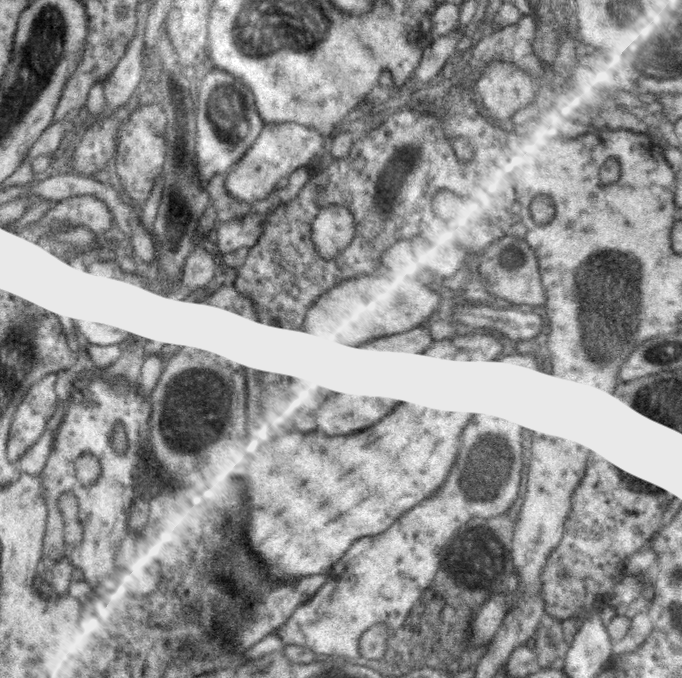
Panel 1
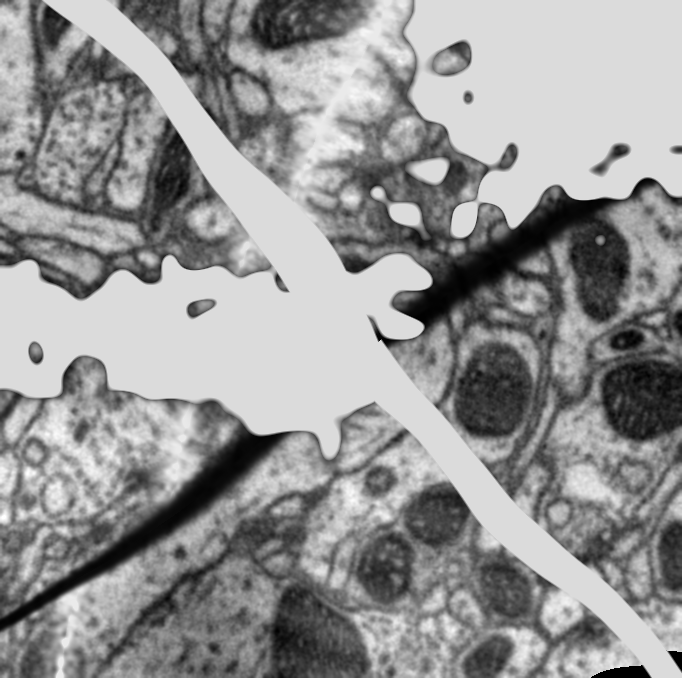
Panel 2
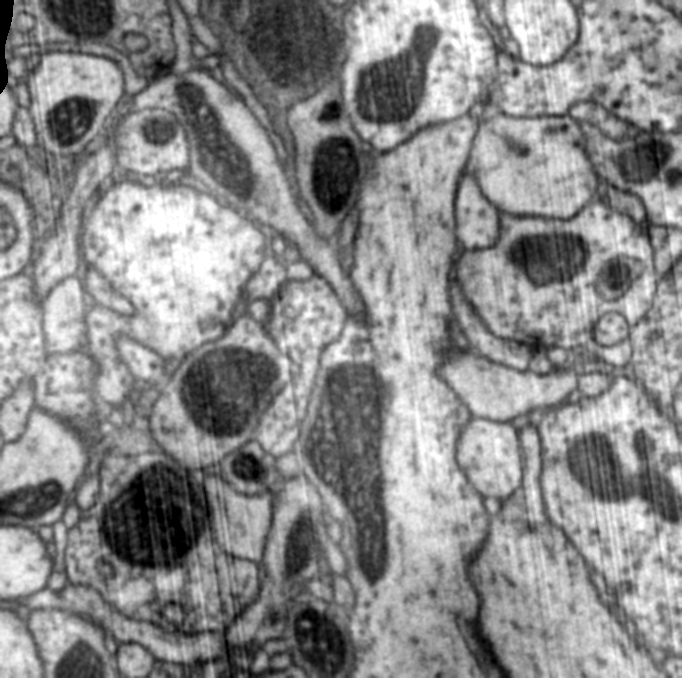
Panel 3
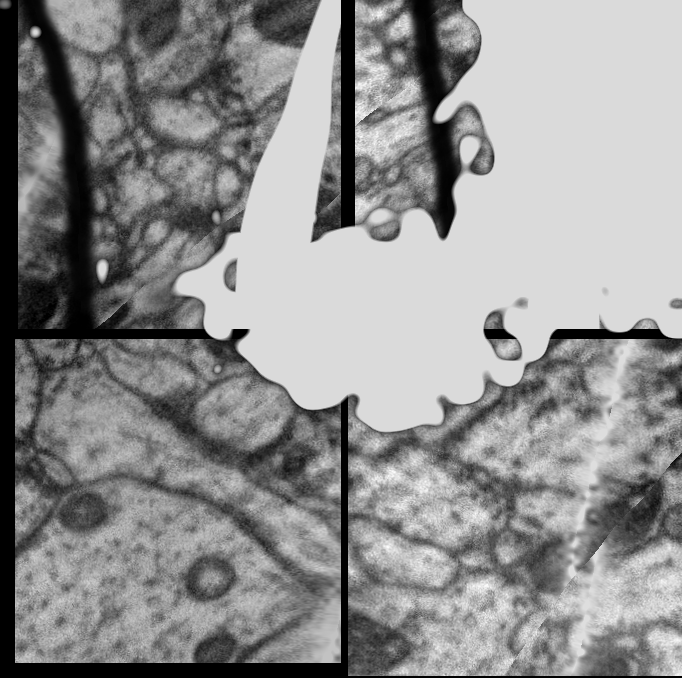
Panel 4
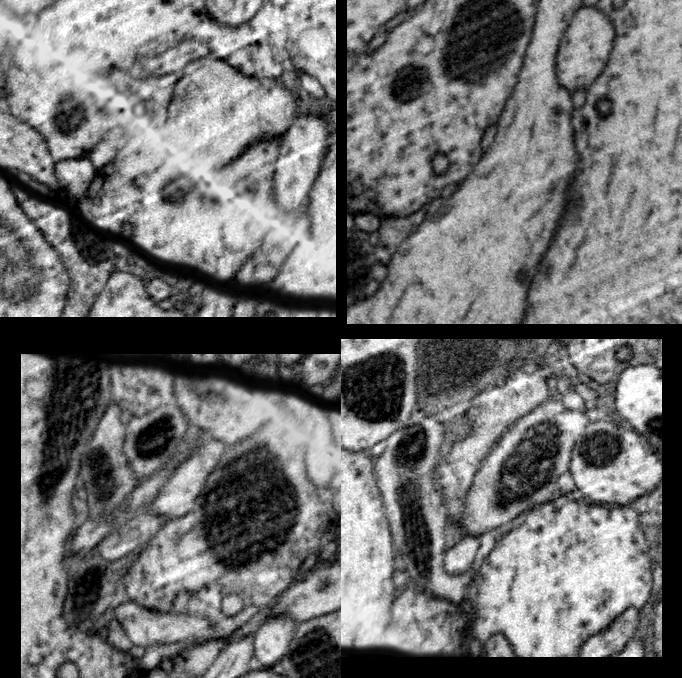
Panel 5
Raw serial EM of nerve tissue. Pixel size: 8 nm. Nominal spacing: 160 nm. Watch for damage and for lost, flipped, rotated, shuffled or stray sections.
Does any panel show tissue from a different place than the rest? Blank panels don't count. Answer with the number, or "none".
4

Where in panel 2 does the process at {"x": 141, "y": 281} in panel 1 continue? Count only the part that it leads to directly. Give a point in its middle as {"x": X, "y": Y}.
{"x": 89, "y": 268}

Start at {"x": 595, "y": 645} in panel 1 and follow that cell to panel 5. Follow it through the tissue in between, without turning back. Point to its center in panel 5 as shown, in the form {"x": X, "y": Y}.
{"x": 272, "y": 640}

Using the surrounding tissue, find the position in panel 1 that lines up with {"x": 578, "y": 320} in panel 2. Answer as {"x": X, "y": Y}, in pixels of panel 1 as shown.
{"x": 588, "y": 340}

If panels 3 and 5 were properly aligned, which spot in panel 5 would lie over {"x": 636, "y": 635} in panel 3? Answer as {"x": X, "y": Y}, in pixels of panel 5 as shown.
{"x": 433, "y": 211}

